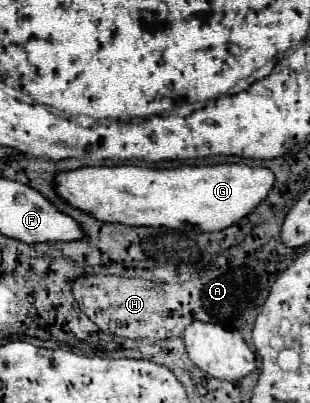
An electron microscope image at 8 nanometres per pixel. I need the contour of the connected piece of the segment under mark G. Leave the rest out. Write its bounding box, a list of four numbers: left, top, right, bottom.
[55,163,273,231]

